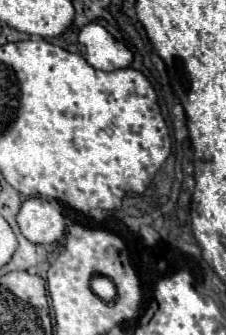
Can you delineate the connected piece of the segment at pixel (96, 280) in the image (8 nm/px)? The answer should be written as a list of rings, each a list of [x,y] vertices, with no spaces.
[[[99,274],[99,276],[93,276],[93,280],[91,280],[91,290],[105,302],[112,301],[117,294],[114,283],[101,274]]]

